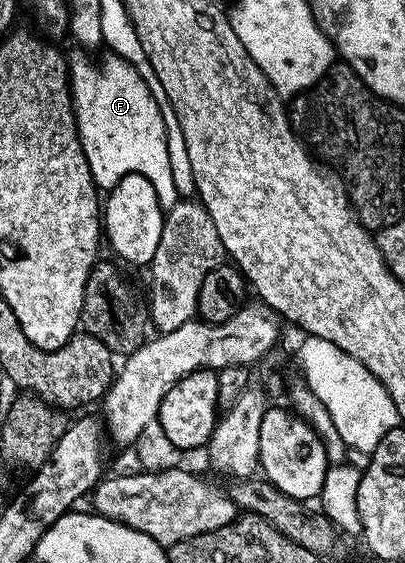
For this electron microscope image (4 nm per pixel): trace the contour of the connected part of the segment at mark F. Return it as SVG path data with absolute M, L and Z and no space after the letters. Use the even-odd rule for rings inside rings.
M112 53L106 56L98 67L85 59L77 59L72 60L69 69L77 136L81 138L93 179L98 188L110 189L128 174L142 174L155 187L161 206L174 207L179 196L175 181L171 181L171 157L167 153L162 104L134 64Z

